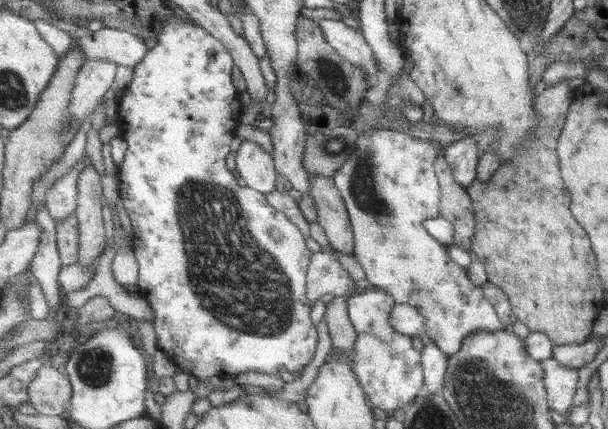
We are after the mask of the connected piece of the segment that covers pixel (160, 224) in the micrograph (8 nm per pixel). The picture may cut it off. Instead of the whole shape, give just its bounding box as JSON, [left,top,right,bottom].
[116,17,320,380]

